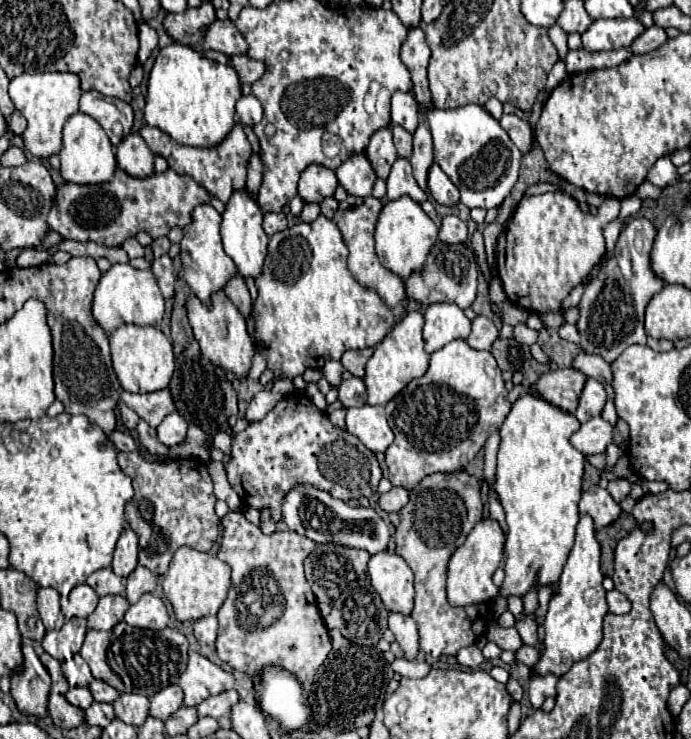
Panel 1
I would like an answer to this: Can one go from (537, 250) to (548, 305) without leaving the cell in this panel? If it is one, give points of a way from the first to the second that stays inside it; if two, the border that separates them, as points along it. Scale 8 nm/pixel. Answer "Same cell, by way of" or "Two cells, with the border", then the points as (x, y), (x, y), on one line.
Same cell, by way of (550, 263), (556, 284)

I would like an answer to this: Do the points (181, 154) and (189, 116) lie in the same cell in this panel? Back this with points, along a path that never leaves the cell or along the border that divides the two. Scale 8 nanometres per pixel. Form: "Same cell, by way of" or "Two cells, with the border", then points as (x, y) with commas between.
Two cells, with the border (146, 124), (158, 127), (163, 133), (168, 133), (181, 145), (211, 148), (221, 143), (227, 137), (237, 121)

